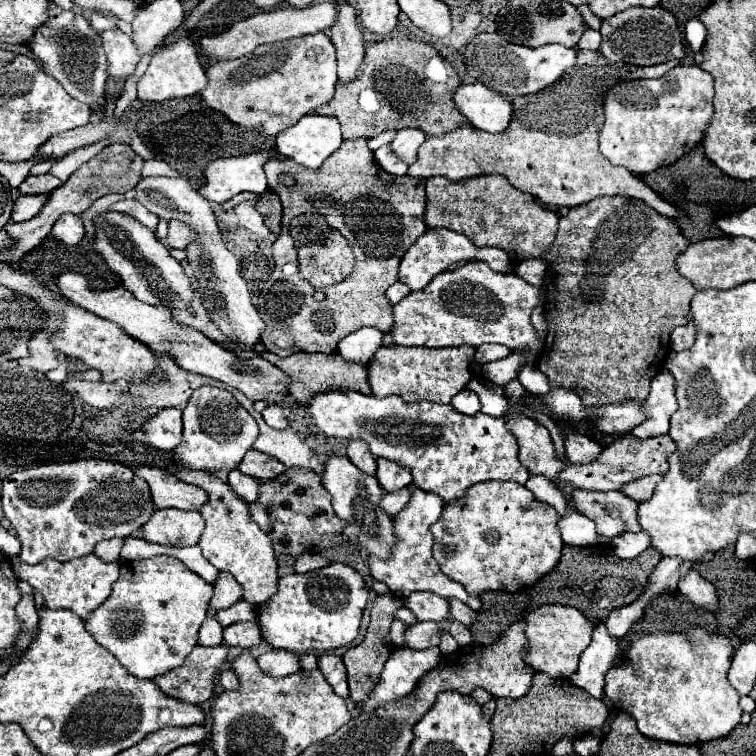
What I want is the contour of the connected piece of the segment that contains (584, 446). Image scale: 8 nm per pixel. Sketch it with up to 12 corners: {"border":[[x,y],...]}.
{"border":[[580,433],[564,435],[566,459],[590,463],[602,447]]}

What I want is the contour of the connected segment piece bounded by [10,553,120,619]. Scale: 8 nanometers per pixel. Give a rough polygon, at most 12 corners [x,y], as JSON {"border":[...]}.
{"border":[[94,553],[66,563],[20,563],[12,573],[48,609],[82,619],[106,601],[120,563]]}

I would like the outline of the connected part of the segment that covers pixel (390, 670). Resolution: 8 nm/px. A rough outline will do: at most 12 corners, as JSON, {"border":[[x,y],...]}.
{"border":[[440,649],[392,651],[370,699],[408,695],[440,661]]}

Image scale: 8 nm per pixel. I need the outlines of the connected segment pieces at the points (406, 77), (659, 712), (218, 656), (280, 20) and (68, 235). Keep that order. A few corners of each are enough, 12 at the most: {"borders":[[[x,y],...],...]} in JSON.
{"borders":[[[412,39],[366,45],[360,75],[314,111],[344,139],[392,127],[444,135],[468,123],[452,65]],[[628,633],[604,693],[650,739],[726,737],[732,641]],[[194,647],[154,683],[170,697],[204,703],[228,647]],[[336,1],[262,11],[202,37],[214,61],[328,31]],[[64,213],[52,227],[52,237],[76,245],[84,237],[78,215]]]}

